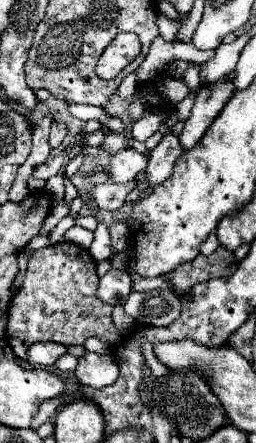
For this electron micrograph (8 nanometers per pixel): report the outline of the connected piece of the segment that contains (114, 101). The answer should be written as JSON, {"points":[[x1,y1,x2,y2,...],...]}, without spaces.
{"points":[[111,97,111,103,105,105,105,113,123,119,123,123,127,125,127,135,131,135,131,125,133,125,133,121,131,121,129,115,127,115,127,105,129,105,129,103,131,103,131,99,125,99,125,101,123,101,123,99]]}

